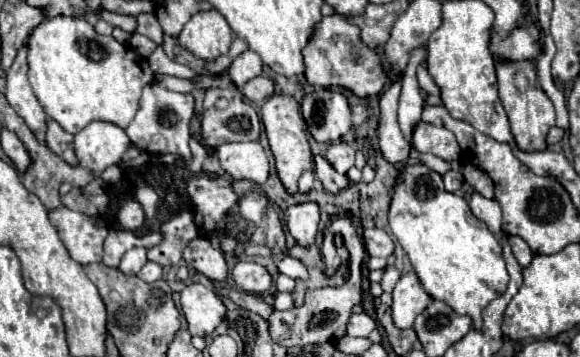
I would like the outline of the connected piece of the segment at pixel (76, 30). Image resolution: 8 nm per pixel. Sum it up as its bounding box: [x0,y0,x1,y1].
[28,17,154,133]

